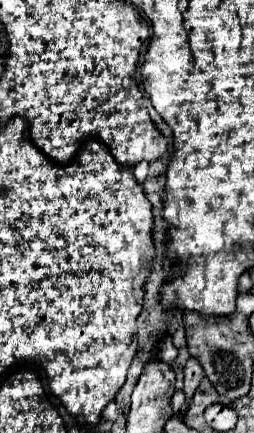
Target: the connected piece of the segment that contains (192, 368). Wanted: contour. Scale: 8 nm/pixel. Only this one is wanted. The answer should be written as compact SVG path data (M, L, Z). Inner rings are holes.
M189 358L187 364L185 364L185 386L183 386L183 392L187 396L187 402L195 394L195 390L197 390L197 386L199 386L199 382L201 382L203 376L205 376L205 372L203 372L201 364L195 358Z

